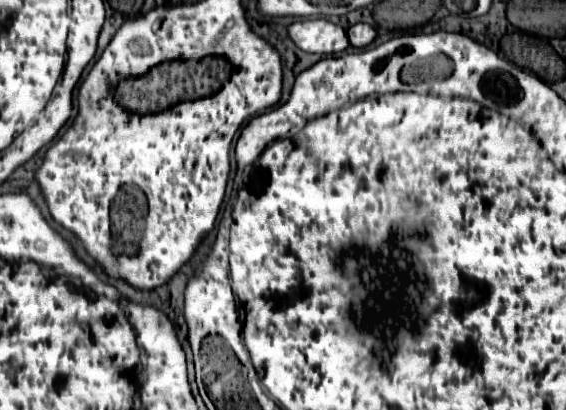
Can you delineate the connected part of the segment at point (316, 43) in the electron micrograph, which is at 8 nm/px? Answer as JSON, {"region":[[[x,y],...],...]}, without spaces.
{"region":[[[305,19],[289,25],[291,41],[305,53],[331,55],[345,51],[349,47],[349,39],[343,27],[327,21],[327,19]]]}

